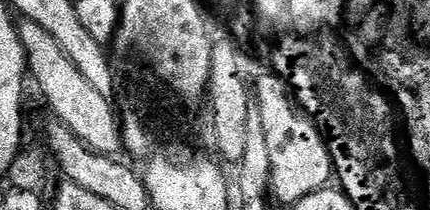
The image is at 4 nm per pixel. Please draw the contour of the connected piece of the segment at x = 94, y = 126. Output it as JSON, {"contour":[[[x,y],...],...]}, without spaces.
{"contour":[[[22,18],[17,23],[17,32],[25,50],[28,74],[32,82],[33,79],[37,82],[46,105],[53,110],[52,118],[62,123],[67,129],[71,129],[71,133],[75,133],[75,137],[79,137],[79,141],[83,141],[83,145],[87,145],[95,153],[116,156],[118,154],[116,151],[120,152],[123,144],[119,115],[117,119],[111,100],[103,97],[103,93],[97,92],[89,84],[87,77],[79,73],[75,61],[71,61],[71,57],[63,53],[63,45],[59,45],[59,41],[55,41],[55,37],[51,37],[51,33],[43,29],[43,25],[35,25],[35,21]]]}

